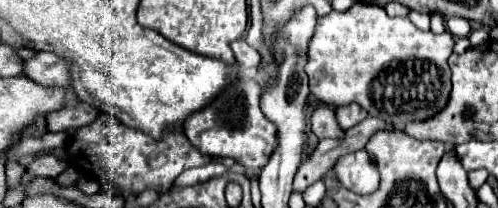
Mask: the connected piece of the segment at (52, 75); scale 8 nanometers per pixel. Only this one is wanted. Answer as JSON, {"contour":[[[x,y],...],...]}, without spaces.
{"contour":[[[35,52],[33,58],[25,60],[23,74],[41,86],[63,86],[69,88],[67,62],[53,52]]]}

